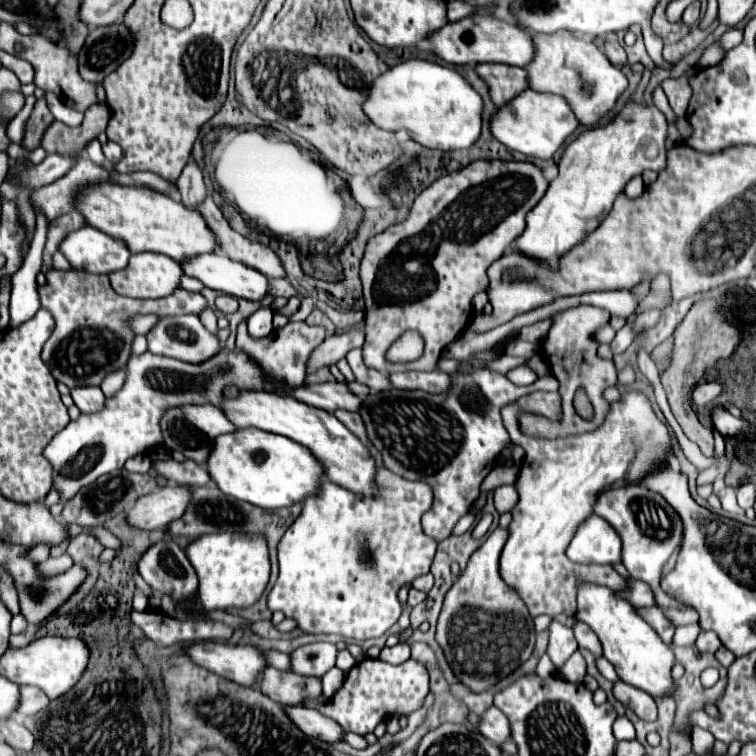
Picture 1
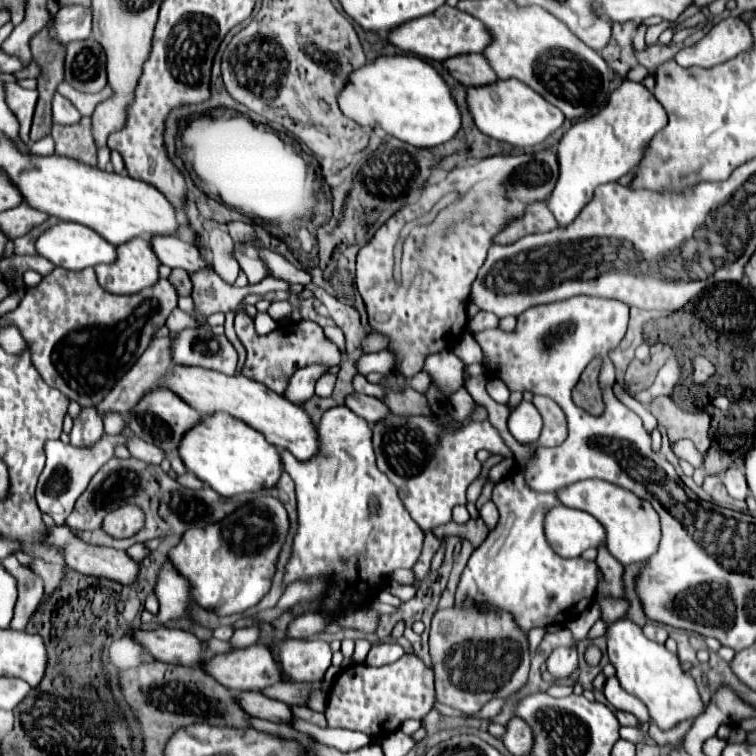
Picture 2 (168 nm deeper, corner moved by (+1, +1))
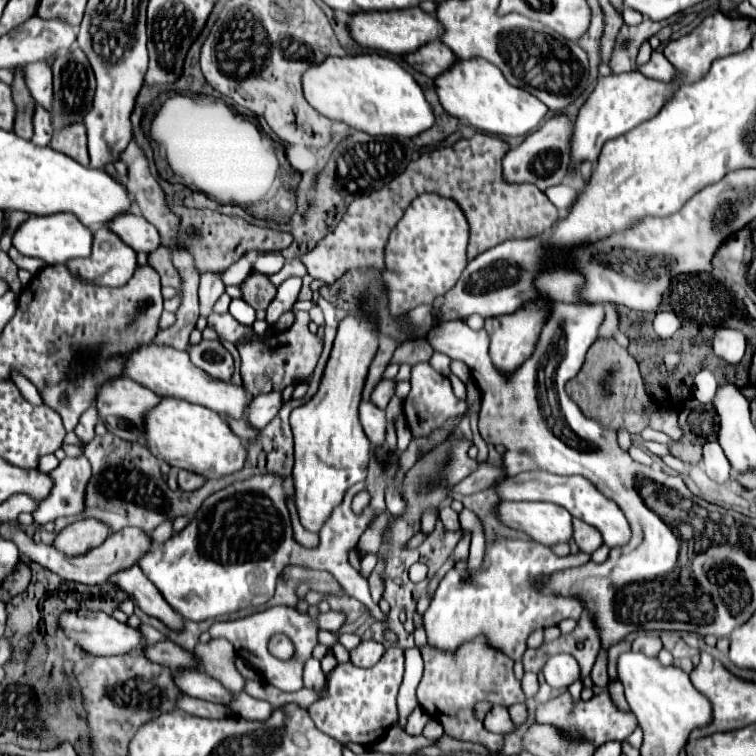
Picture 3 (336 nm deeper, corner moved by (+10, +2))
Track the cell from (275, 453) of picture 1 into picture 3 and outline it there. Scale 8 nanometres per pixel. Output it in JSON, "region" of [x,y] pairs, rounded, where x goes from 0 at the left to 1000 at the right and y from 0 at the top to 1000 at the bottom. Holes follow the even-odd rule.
{"region":[[[213,528],[213,538],[197,546],[194,557],[194,583],[197,594],[208,607],[224,612],[226,618],[255,623],[271,634],[292,634],[311,623],[319,623],[327,612],[327,591],[316,581],[303,560],[292,549],[276,544],[274,538],[242,530],[242,528]]]}

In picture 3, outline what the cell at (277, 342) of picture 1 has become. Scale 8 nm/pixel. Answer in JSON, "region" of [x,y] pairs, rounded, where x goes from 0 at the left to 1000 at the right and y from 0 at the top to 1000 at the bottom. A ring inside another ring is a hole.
{"region":[[[393,411],[390,414],[393,422],[390,427],[377,435],[377,438],[364,438],[358,446],[345,448],[335,433],[319,430],[311,419],[306,419],[303,414],[298,417],[276,417],[276,433],[284,433],[284,438],[298,446],[300,451],[306,451],[319,470],[319,499],[321,499],[321,509],[324,515],[340,525],[345,520],[356,520],[356,517],[372,517],[377,515],[388,501],[398,501],[406,504],[406,499],[414,493],[422,470],[427,464],[427,448],[422,443],[414,443],[406,435],[409,427],[409,417],[403,411]]]}

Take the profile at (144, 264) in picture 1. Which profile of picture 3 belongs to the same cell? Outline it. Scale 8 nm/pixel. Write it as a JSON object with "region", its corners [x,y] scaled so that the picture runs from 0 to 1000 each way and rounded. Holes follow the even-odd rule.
{"region":[[[131,300],[123,311],[123,335],[118,343],[97,343],[91,358],[123,377],[163,380],[181,356],[181,335],[163,321],[147,303]]]}

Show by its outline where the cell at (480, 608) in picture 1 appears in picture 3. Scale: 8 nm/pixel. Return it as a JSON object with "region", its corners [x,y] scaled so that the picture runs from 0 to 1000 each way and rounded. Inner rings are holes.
{"region":[[[634,840],[634,843],[607,853],[602,861],[583,861],[583,858],[562,851],[557,856],[557,866],[560,866],[560,874],[562,874],[562,890],[560,890],[560,898],[557,898],[554,909],[552,909],[552,927],[565,940],[565,946],[578,951],[589,962],[591,972],[612,978],[612,980],[636,983],[647,993],[660,993],[663,985],[665,985],[665,975],[642,967],[639,956],[626,948],[626,933],[631,927],[649,927],[652,933],[673,935],[679,930],[692,930],[694,927],[694,917],[689,911],[689,901],[679,890],[679,872],[671,869],[665,861],[649,856],[647,845],[642,845],[642,840]]]}

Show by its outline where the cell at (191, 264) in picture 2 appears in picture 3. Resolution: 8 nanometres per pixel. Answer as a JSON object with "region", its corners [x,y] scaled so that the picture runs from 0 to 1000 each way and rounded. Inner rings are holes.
{"region":[[[179,282],[160,284],[160,290],[149,290],[149,298],[144,298],[144,303],[155,308],[179,332],[202,335],[213,324],[210,306],[192,287]]]}

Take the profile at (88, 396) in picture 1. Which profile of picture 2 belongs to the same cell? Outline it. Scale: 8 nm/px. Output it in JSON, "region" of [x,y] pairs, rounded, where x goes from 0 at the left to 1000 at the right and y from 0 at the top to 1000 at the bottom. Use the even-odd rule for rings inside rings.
{"region":[[[111,540],[98,558],[95,574],[93,574],[93,587],[101,593],[119,593],[119,587],[127,587],[135,574],[138,574],[138,558],[127,548],[127,540]]]}

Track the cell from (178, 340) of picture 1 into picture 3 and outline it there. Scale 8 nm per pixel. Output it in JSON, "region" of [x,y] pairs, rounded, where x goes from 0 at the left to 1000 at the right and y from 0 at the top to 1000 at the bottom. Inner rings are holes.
{"region":[[[266,448],[261,456],[250,456],[247,467],[253,472],[253,480],[263,488],[274,491],[279,499],[287,499],[292,504],[303,504],[308,493],[308,472],[306,467],[292,456],[290,448],[276,451]]]}

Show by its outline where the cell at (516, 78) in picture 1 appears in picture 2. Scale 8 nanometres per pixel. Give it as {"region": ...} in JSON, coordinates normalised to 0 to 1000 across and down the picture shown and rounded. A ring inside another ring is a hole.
{"region":[[[616,71],[587,79],[585,87],[614,114],[640,114],[659,106],[638,71]]]}

